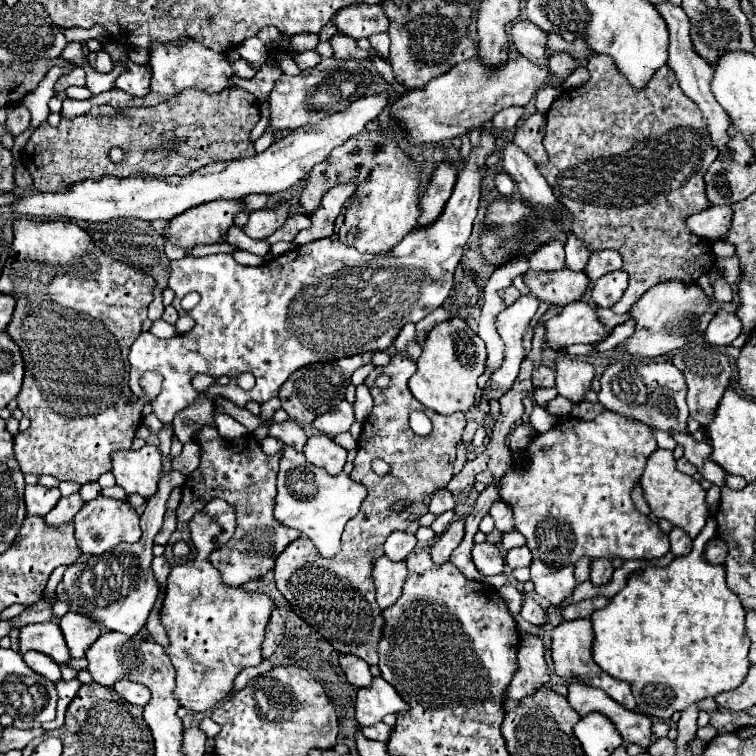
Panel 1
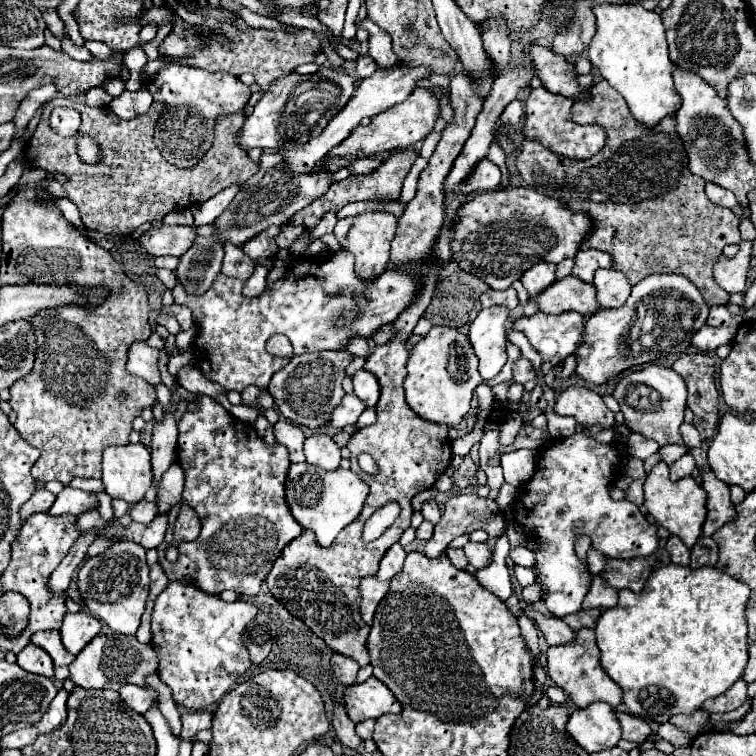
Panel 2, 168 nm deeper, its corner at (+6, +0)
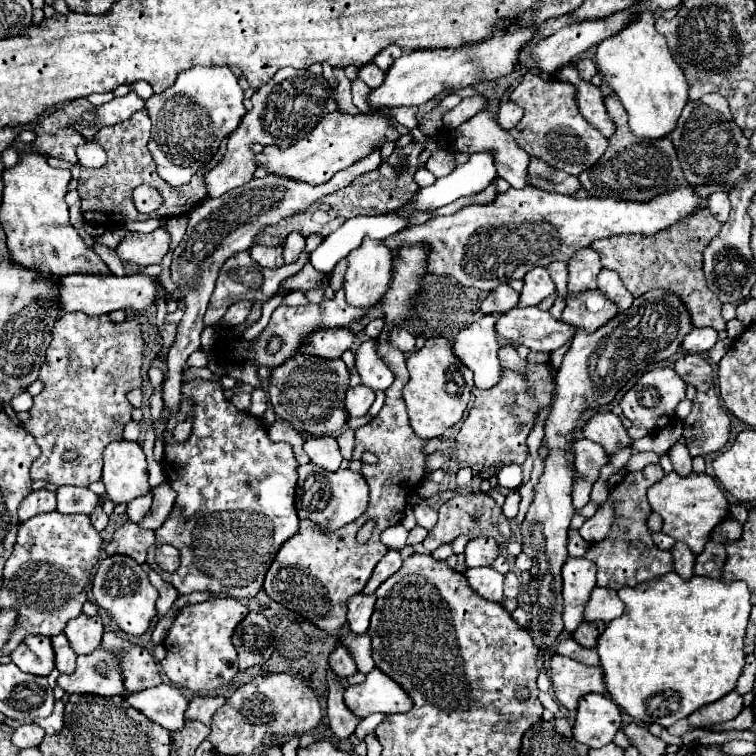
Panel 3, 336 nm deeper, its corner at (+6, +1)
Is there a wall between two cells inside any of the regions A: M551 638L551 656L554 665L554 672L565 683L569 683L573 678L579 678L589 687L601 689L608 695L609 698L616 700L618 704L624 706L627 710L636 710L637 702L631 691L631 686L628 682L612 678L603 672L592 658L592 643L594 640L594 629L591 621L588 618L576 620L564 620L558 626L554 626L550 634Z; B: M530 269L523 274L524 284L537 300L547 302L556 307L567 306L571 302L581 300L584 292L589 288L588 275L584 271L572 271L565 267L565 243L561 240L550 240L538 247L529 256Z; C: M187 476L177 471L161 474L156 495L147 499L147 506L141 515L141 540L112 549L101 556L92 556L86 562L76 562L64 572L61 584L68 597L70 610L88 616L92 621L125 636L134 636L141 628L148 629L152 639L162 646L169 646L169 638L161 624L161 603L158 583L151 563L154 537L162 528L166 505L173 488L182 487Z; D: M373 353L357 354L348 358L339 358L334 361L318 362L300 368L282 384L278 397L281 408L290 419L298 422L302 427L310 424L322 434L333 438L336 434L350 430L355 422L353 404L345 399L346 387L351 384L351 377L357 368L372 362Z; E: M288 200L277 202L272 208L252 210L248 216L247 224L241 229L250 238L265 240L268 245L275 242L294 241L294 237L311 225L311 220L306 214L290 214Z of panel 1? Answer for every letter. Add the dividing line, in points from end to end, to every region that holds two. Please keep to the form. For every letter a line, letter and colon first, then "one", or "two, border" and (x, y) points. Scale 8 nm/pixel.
A: one
B: two, border (565, 267), (549, 271), (530, 269)
C: two, border (159, 598), (153, 603), (149, 611), (145, 627)
D: two, border (344, 398), (335, 409), (318, 414), (310, 422)
E: two, border (288, 216), (279, 228), (262, 238)

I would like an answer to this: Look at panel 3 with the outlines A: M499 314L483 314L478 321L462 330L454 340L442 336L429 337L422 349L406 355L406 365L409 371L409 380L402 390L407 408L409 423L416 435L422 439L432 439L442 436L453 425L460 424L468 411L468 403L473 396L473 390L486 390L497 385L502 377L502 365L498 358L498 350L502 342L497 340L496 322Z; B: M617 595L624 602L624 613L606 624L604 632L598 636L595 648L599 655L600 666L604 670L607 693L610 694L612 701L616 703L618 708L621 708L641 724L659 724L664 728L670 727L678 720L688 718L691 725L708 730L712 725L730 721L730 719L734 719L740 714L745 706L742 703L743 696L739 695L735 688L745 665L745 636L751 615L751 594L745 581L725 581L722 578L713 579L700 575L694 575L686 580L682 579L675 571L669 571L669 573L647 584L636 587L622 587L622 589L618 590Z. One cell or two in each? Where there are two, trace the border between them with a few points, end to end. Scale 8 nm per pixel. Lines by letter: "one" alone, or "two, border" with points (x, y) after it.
A: two, border (451, 340), (451, 347), (454, 353), (470, 369), (475, 387)
B: two, border (734, 690), (712, 702), (699, 706), (688, 717)

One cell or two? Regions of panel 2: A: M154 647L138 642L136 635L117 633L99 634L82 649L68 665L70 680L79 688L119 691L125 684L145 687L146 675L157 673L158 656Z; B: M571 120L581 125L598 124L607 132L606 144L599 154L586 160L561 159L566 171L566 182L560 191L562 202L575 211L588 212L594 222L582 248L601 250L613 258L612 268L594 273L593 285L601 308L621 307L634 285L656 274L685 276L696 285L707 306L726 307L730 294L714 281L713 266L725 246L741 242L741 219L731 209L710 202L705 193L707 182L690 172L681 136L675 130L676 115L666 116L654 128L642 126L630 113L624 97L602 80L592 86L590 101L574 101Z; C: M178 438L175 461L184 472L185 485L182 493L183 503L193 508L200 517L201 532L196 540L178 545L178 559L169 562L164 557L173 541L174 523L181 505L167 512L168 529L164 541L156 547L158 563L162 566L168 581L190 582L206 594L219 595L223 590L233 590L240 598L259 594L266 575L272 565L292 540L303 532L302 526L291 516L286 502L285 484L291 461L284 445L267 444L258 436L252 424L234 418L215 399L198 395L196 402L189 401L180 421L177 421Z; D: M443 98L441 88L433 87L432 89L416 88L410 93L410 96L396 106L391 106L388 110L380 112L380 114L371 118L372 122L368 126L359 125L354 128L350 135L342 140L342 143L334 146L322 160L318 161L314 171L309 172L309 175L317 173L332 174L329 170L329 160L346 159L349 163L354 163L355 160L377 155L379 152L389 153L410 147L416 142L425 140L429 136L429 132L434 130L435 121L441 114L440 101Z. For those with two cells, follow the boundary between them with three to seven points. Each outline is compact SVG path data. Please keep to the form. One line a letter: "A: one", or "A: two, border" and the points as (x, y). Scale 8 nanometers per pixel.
A: one
B: two, border (612, 267), (621, 271), (633, 286)
C: one
D: one

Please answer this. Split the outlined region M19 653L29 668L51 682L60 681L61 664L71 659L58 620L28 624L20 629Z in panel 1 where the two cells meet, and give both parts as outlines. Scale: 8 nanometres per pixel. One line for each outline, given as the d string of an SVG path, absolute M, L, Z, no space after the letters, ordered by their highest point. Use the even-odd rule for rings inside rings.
M58 620L48 623L28 624L20 629L19 653L35 650L50 656L56 664L68 663L71 659L64 636L58 626Z
M32 650L23 653L22 658L27 666L29 666L33 672L36 672L36 674L54 683L60 681L61 667L59 664L56 664L50 656L47 656L47 654Z

